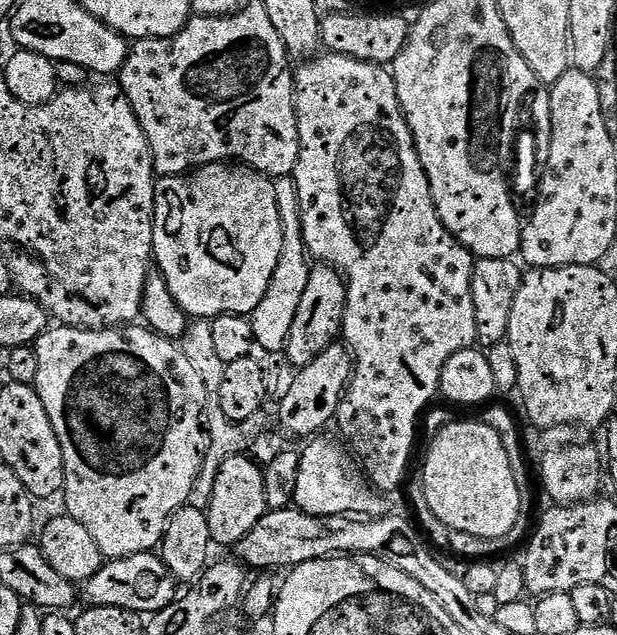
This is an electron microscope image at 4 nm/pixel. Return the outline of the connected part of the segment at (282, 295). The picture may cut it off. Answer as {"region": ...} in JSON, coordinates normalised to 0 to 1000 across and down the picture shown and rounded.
{"region":[[[452,279],[444,283],[452,296],[449,304],[449,329],[455,335],[455,405],[449,411],[449,424],[442,430],[442,443],[436,443],[436,455],[429,468],[423,468],[423,480],[407,491],[404,501],[410,512],[415,542],[433,553],[457,554],[465,545],[465,532],[475,518],[475,499],[481,499],[481,487],[488,487],[488,468],[494,461],[494,449],[501,449],[506,416],[501,413],[498,387],[491,378],[488,348],[491,331],[485,326],[481,291],[476,280]]]}

